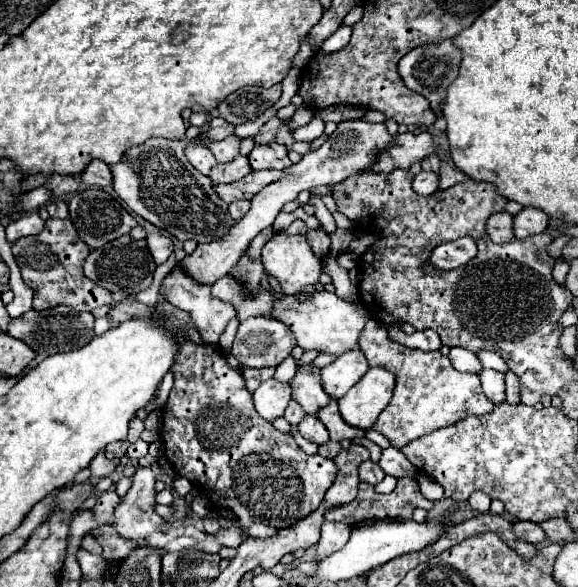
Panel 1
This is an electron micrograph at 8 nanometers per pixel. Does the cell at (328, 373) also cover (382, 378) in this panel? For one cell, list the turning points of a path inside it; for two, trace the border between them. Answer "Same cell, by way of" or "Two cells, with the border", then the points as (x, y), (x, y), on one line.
Two cells, with the border (337, 401), (347, 394), (370, 367)

